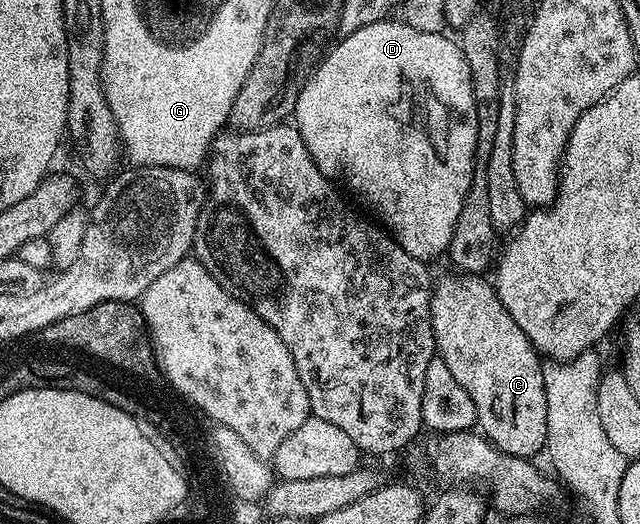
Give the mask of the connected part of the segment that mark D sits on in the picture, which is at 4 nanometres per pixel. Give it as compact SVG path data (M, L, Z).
M399 18L378 20L369 26L361 26L361 30L342 37L338 42L340 44L336 43L326 53L328 56L316 66L315 73L307 81L302 81L293 113L295 129L301 134L301 142L305 142L313 162L317 162L317 170L321 170L325 178L342 186L348 193L351 191L357 199L364 200L375 211L374 219L399 243L401 250L405 250L405 254L413 254L413 258L432 262L431 260L437 259L438 256L442 257L451 244L453 230L457 226L457 217L461 215L465 194L469 194L471 189L471 179L475 169L477 110L473 82L469 74L469 62L465 62L462 47L456 41L454 44L447 34L443 32L425 34L425 30L413 30L413 26L404 24Z

